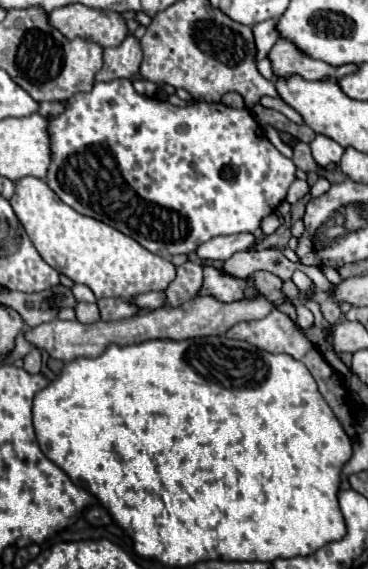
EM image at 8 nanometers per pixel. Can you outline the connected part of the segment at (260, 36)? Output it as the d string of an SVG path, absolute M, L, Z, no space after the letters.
M268 19L268 21L262 21L262 23L256 23L252 27L252 33L254 33L254 43L256 43L256 49L260 49L260 53L256 55L256 65L266 59L270 47L276 43L278 39L278 31L274 31L274 25L276 21L274 19Z

